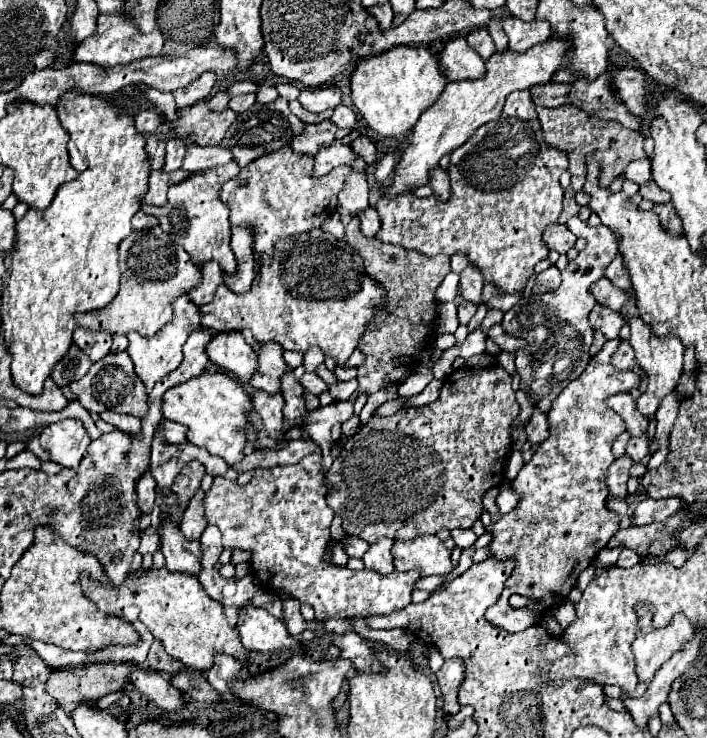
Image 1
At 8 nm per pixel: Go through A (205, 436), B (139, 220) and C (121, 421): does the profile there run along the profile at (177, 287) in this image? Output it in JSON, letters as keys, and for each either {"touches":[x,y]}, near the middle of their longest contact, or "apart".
{"A":"apart","B":{"touches":[146,227]},"C":"apart"}

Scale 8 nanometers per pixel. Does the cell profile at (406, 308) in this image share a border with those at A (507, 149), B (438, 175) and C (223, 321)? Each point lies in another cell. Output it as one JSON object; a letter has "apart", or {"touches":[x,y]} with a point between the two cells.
{"A":{"touches":[411,249]},"B":"apart","C":{"touches":[373,279]}}

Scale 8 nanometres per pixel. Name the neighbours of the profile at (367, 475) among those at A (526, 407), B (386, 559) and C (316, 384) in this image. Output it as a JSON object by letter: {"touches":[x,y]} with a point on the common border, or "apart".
{"A":{"touches":[519,408]},"B":{"touches":[382,537]},"C":"apart"}

